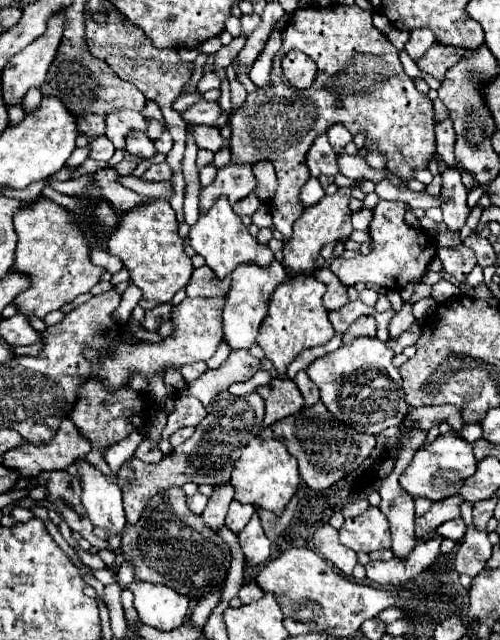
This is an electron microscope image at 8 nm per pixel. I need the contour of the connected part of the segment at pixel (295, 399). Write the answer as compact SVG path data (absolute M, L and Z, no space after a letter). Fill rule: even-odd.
M273 379L271 385L257 387L257 393L265 399L263 427L273 425L303 409L303 397L291 379Z

